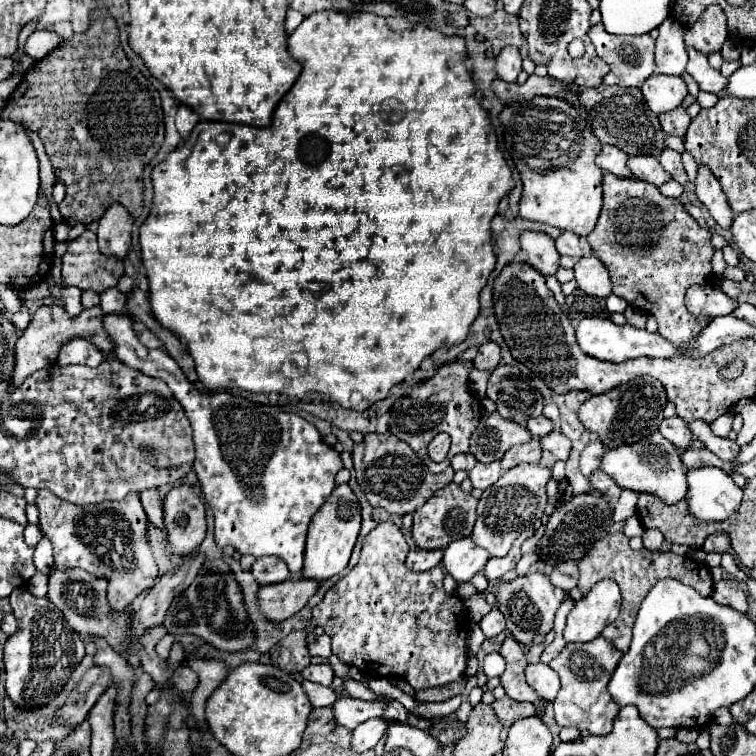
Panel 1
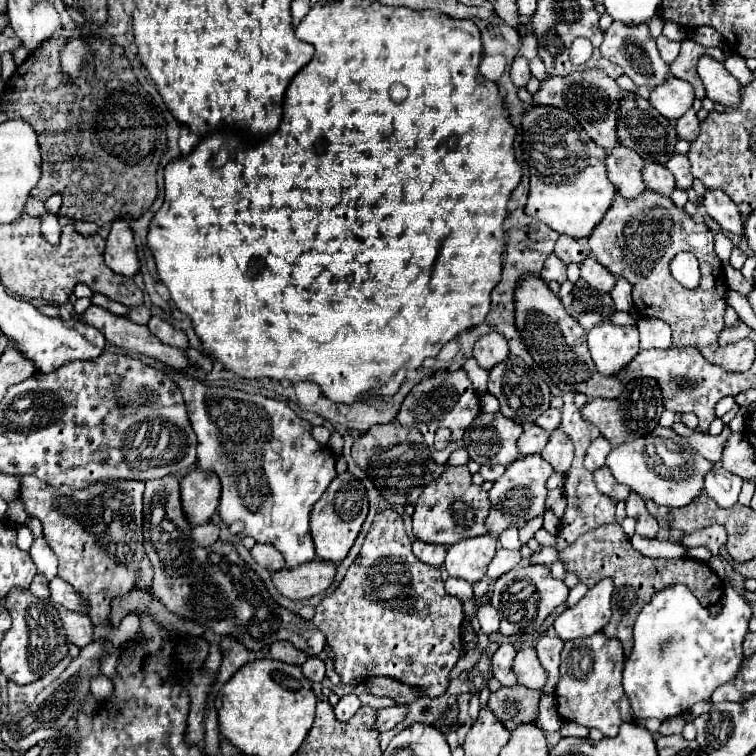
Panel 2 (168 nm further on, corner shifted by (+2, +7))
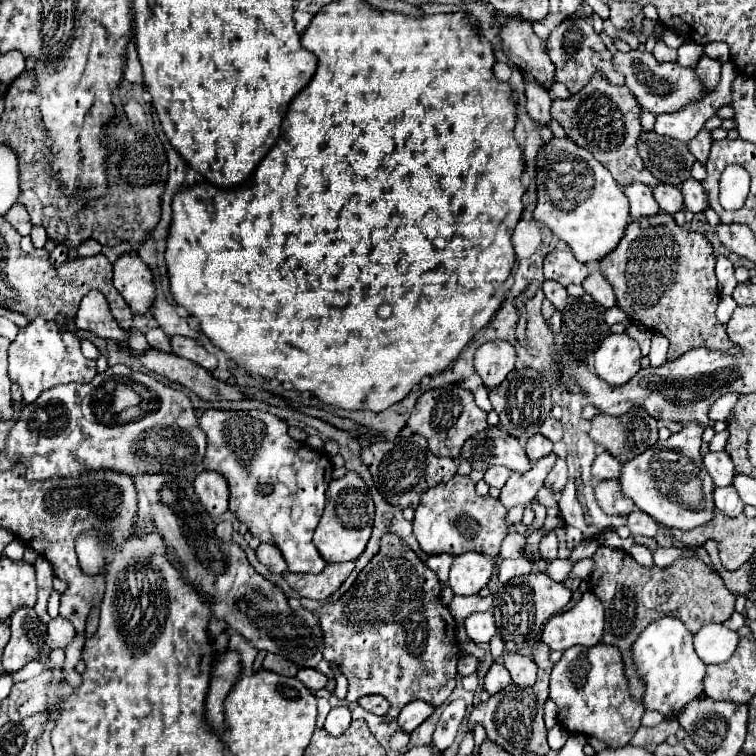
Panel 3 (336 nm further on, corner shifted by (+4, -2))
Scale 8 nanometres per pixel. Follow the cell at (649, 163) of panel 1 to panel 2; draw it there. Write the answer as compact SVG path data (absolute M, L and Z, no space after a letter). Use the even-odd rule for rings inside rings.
M645 164L643 180L645 180L645 186L649 190L663 194L663 196L671 196L671 192L675 190L675 178L661 164Z

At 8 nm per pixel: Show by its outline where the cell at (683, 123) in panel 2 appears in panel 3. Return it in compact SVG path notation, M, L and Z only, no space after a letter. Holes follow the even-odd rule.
M699 131L689 143L687 143L687 147L689 147L689 151L693 153L693 157L697 159L697 161L701 161L701 163L705 163L707 161L707 157L709 157L709 145L711 145L711 135L709 135L709 131Z

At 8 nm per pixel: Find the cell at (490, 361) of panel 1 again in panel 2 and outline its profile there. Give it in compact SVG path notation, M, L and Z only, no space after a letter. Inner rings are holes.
M489 332L487 336L481 336L475 342L473 358L485 370L491 370L495 364L507 360L507 356L509 356L509 344L507 344L505 336L499 336L497 332Z

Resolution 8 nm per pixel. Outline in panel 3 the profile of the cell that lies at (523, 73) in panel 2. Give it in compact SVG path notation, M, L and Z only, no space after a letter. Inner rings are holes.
M525 79L525 109L529 117L547 125L551 119L549 107L551 107L551 97L547 89L533 79Z

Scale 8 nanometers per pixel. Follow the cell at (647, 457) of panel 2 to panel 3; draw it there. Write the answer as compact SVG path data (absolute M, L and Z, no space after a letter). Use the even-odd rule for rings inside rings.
M683 425L683 429L679 433L673 433L667 441L659 441L657 445L649 447L645 453L641 453L621 465L621 475L617 479L621 485L621 491L627 497L631 497L641 511L651 515L661 525L675 527L675 529L693 529L697 525L707 523L713 517L713 509L715 509L713 507L713 489L715 489L715 485L713 485L709 473L705 473L705 467L701 461L701 453L699 453L701 435L703 435L701 425Z

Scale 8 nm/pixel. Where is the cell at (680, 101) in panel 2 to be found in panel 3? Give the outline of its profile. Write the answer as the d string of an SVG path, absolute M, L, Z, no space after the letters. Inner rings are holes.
M733 61L722 63L719 87L709 97L705 95L699 101L689 101L675 113L657 115L655 131L683 143L693 139L701 131L703 123L713 117L721 105L729 105L729 85L733 83L733 77L737 77L737 67Z

